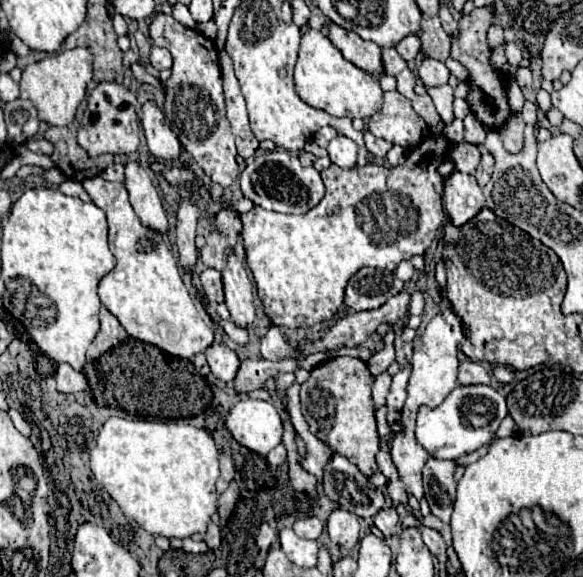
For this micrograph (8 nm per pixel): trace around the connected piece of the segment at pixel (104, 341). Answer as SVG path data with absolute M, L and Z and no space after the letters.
M100 307L100 331L98 331L96 339L92 341L90 351L86 353L86 357L88 359L98 359L108 349L112 349L118 343L122 343L126 337L128 337L128 333L118 323L118 319L106 307Z

